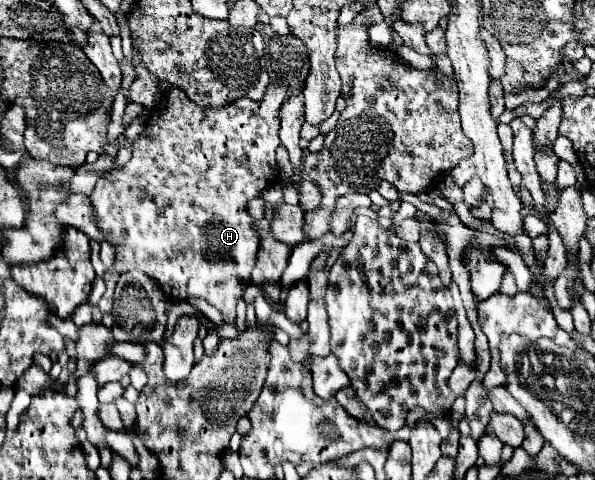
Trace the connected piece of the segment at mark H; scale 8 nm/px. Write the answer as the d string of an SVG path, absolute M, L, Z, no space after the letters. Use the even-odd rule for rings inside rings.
M277 79L261 101L239 99L213 109L195 105L184 91L172 87L155 107L158 113L153 113L155 119L148 122L147 131L133 143L131 159L99 179L91 193L97 225L117 251L121 251L121 245L131 247L135 257L143 261L143 271L165 289L167 297L201 297L217 307L227 323L235 323L237 301L257 263L259 231L247 203L259 197L267 185L277 183L275 149L281 145L277 111L287 95L287 83Z

